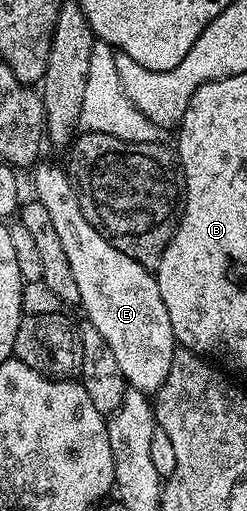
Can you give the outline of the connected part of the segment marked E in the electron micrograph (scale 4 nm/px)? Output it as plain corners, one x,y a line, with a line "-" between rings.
40,162
31,169
32,188
36,191
35,199
40,207
50,214
50,222
54,222
54,234
62,242
62,250
66,250
66,258
70,262
70,270
74,274
74,282
78,282
80,295
79,307
84,308
83,315
100,327
102,338
106,338
106,346
114,350
114,358
118,362
118,373
128,379
127,387
137,392
154,394
166,382
166,374
170,370
170,362
178,350
178,341
170,314
166,310
166,300
158,290
155,275
144,265
139,264
130,254
122,254
82,214
82,206
76,197
76,187
72,185
72,178
63,167
56,164

